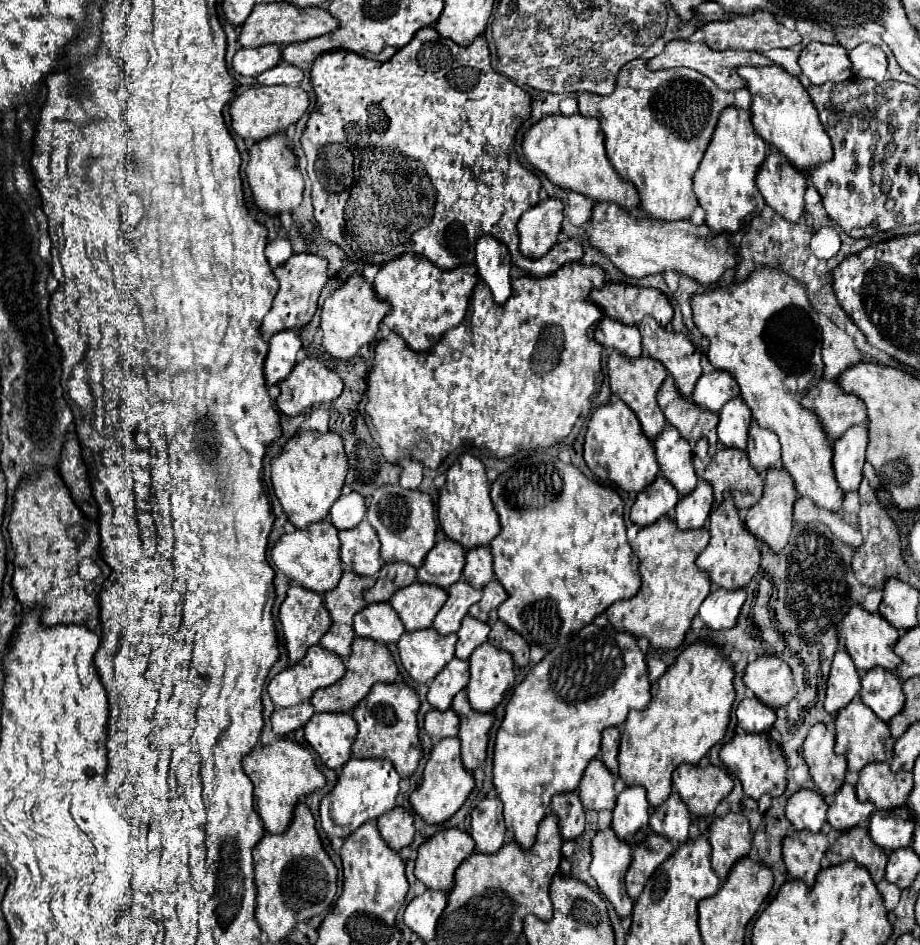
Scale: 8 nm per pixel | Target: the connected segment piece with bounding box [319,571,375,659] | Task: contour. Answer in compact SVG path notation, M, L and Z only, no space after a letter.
M345 571L339 585L325 593L325 607L331 615L331 627L321 637L319 645L341 655L343 659L351 653L353 643L353 615L359 613L367 603L363 599L363 591L375 585L375 577L361 577L353 571Z

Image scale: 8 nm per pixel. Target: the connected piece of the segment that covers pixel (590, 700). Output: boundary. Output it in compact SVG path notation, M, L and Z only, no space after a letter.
M595 623L583 627L579 633L575 633L575 639L571 639L567 645L561 645L561 647L555 647L553 651L549 651L531 671L529 675L525 677L523 683L519 683L513 691L513 697L511 701L507 703L507 709L505 709L505 719L497 731L497 741L495 741L495 763L493 763L493 783L495 783L495 789L497 789L497 795L501 797L485 797L477 803L477 807L473 809L471 813L471 837L477 845L477 851L481 853L495 853L501 849L501 845L505 843L505 833L507 829L513 833L515 841L519 841L519 845L523 849L531 849L531 845L535 843L535 837L537 837L537 827L541 823L541 819L545 817L545 811L549 807L549 801L553 795L557 793L567 793L567 791L575 791L579 787L579 781L583 777L583 771L587 767L587 763L599 753L599 747L601 747L601 733L603 729L607 727L617 727L621 723L625 723L627 719L627 713L631 709L645 709L647 703L651 701L651 683L649 683L649 675L647 675L647 663L645 663L645 653L639 649L637 645L637 639L631 635L631 633L621 633L621 631L615 631L615 627L607 625L607 627L597 627Z

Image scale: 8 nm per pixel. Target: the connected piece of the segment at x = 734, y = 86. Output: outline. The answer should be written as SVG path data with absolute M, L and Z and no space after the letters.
M669 41L663 49L661 55L653 57L647 61L647 67L655 69L669 69L669 67L689 67L695 69L703 75L707 75L709 79L715 81L715 85L723 91L737 91L741 87L745 87L745 81L737 75L737 69L741 65L775 65L769 57L761 55L761 53L751 53L751 51L715 51L709 49L705 43L691 43L691 41Z

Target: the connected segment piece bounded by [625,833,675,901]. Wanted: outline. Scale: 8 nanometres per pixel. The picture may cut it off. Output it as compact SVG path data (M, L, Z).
M649 833L647 839L643 843L639 843L633 851L633 861L625 873L625 885L627 885L627 893L633 901L637 901L637 897L641 895L647 879L651 877L651 873L673 853L673 845L663 839L661 835Z

